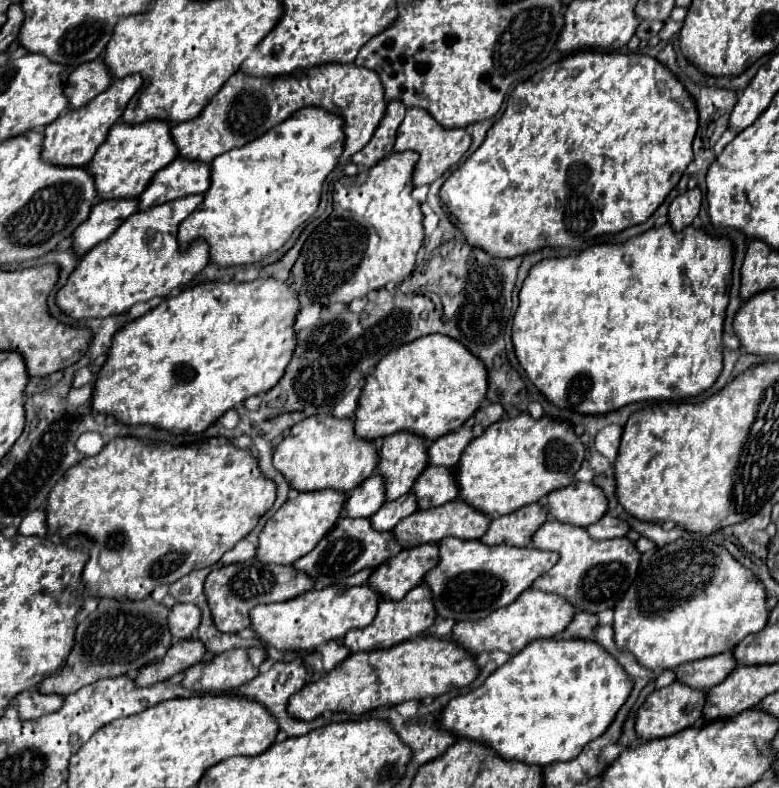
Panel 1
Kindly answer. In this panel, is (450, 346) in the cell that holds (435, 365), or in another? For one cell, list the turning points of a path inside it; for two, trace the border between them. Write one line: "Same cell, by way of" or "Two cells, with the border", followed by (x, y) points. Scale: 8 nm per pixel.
Same cell, by way of (443, 358)

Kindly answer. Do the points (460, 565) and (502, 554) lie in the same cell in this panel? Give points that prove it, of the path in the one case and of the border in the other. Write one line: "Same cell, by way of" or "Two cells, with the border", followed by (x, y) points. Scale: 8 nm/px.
Same cell, by way of (483, 568)

